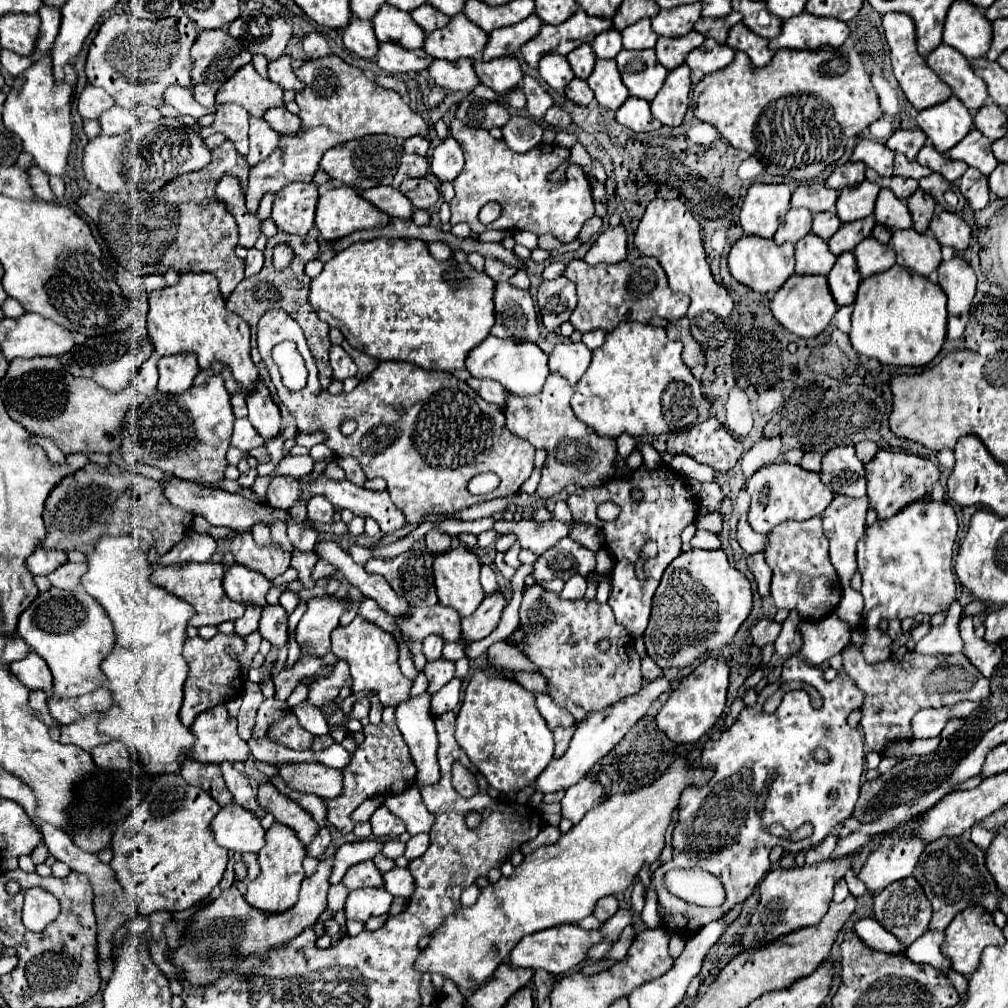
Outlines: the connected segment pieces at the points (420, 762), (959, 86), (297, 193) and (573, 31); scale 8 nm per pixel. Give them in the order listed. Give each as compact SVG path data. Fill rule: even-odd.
M427 692L397 706L397 728L401 730L411 758L417 766L415 786L433 786L441 772L437 764L437 730L431 718L431 696Z
M941 44L927 56L927 64L943 82L951 86L953 94L969 110L979 110L985 104L987 86L979 76L975 76L967 58L959 50Z
M293 182L275 194L271 218L283 232L307 234L313 228L315 206L317 206L317 184L315 182Z
M583 10L575 12L569 20L563 24L551 26L543 24L539 34L531 38L523 48L523 58L531 68L537 68L539 60L545 54L557 52L557 54L569 54L571 50L579 48L581 44L591 44L593 38L605 30L611 28L611 20L605 18L595 18L585 14Z

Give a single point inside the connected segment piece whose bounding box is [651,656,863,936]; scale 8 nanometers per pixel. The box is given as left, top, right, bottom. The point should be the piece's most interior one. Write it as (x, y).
(720, 829)

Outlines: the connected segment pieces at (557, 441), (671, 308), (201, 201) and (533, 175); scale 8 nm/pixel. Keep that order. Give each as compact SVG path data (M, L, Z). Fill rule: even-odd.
M549 374L541 394L537 394L537 396L519 398L515 394L509 394L507 412L505 412L509 432L531 442L535 448L541 448L547 452L541 482L539 482L535 494L531 494L531 496L517 492L513 496L507 496L507 498L487 500L487 502L471 506L469 510L457 512L453 516L454 519L475 521L479 519L479 516L487 518L487 516L493 516L497 512L503 512L503 508L507 508L509 504L515 504L519 508L527 508L527 506L535 504L537 500L547 502L549 498L559 494L569 484L577 484L581 488L591 488L591 486L601 486L603 482L613 478L615 466L617 466L615 440L613 438L601 438L589 426L579 422L571 410L571 404L569 404L571 396L573 396L573 388L559 374Z
M639 256L633 260L623 260L617 264L597 264L591 266L581 258L575 258L565 268L565 278L577 286L577 308L571 314L571 324L579 332L589 332L601 328L611 332L621 322L649 322L651 316L661 316L665 320L679 320L687 314L689 298L685 294L673 294L667 286L667 276L661 270L657 258Z
M227 140L213 150L213 162L197 172L183 174L163 186L159 192L87 192L79 198L79 208L97 224L115 260L135 276L165 274L169 268L183 272L211 272L219 280L223 298L243 280L243 260L235 256L237 224L229 212L215 200L215 184L223 176L239 178L243 194L247 192L249 164L243 154Z
M453 120L449 130L465 154L465 168L453 180L455 198L451 200L451 224L467 222L472 232L477 234L485 232L485 229L505 232L529 230L537 236L553 234L559 242L573 242L585 220L595 214L589 176L579 164L571 164L567 168L563 182L551 182L547 178L565 158L569 158L567 148L557 144L539 144L525 154L517 154L505 144L505 140L493 138L483 128L471 128L459 120ZM491 200L499 202L503 212L493 224L485 226L478 214Z

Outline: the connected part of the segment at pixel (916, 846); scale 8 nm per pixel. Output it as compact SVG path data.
M899 830L891 838L885 838L879 850L869 854L859 872L859 880L863 880L871 894L879 894L891 882L911 876L923 850L925 842L911 838L911 834L901 834Z

